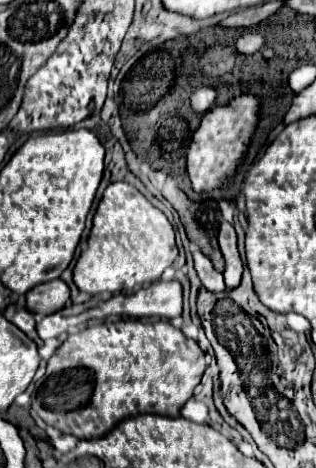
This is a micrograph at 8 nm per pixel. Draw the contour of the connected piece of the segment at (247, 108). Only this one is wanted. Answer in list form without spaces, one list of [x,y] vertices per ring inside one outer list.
[[[242,95],[224,107],[210,109],[202,117],[202,123],[198,131],[194,133],[190,149],[188,149],[188,175],[196,193],[212,191],[222,183],[224,175],[236,173],[238,163],[242,161],[238,157],[244,157],[248,147],[248,137],[252,135],[256,127],[258,109],[260,109],[260,103],[256,97]]]

